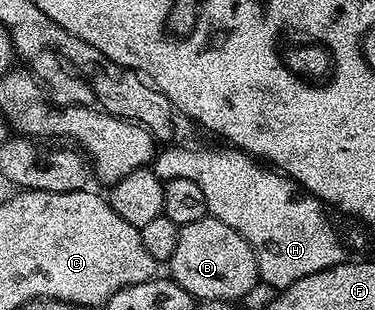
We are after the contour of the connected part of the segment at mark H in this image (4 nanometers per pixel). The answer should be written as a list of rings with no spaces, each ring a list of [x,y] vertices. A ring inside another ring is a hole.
[[[189,147],[162,148],[165,150],[162,153],[160,150],[151,162],[153,174],[160,177],[162,182],[167,182],[173,177],[192,179],[207,198],[208,216],[227,223],[227,227],[235,227],[235,231],[239,231],[239,235],[247,239],[257,257],[258,278],[262,282],[266,281],[273,291],[283,290],[307,275],[315,275],[346,260],[347,253],[341,246],[332,223],[325,218],[326,210],[322,202],[316,197],[298,191],[294,182],[286,179],[280,172],[258,163],[254,158],[239,151],[230,151],[228,148],[225,148],[226,150],[185,148]]]

